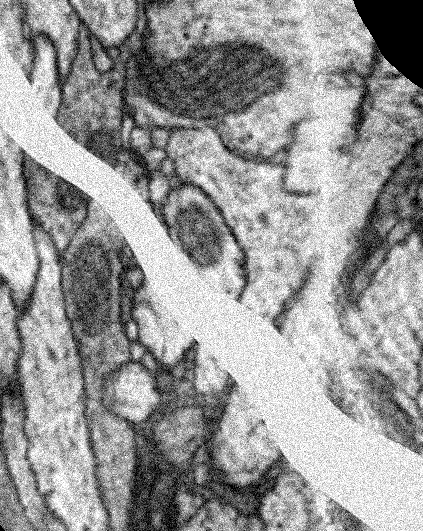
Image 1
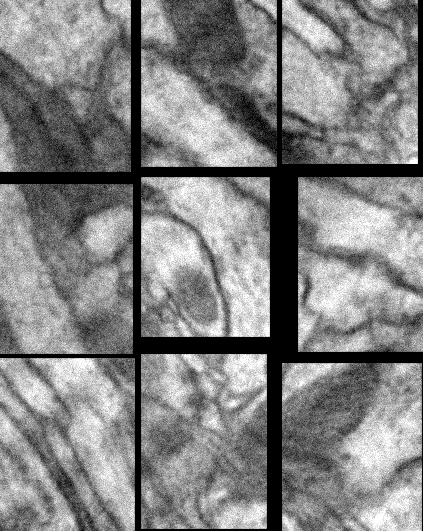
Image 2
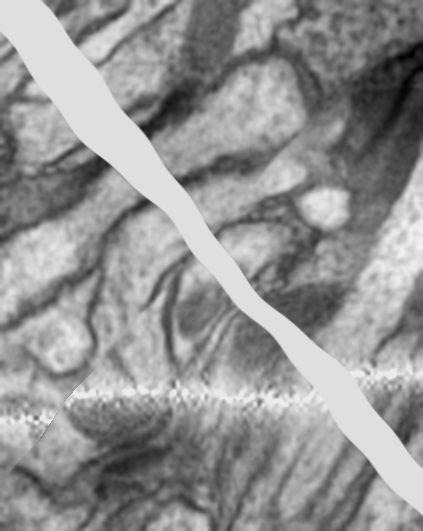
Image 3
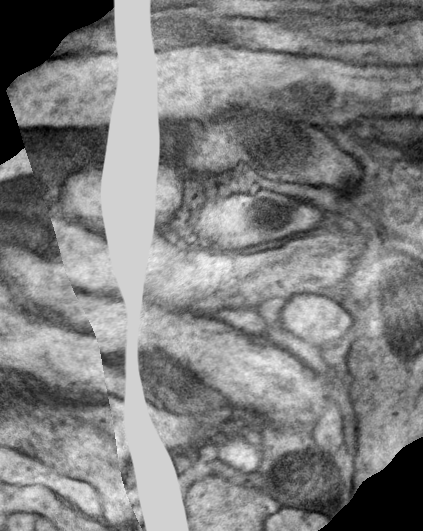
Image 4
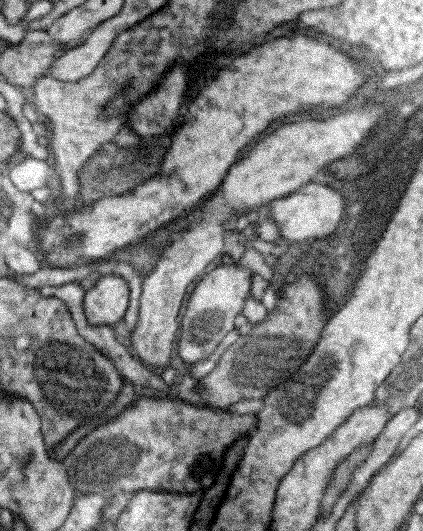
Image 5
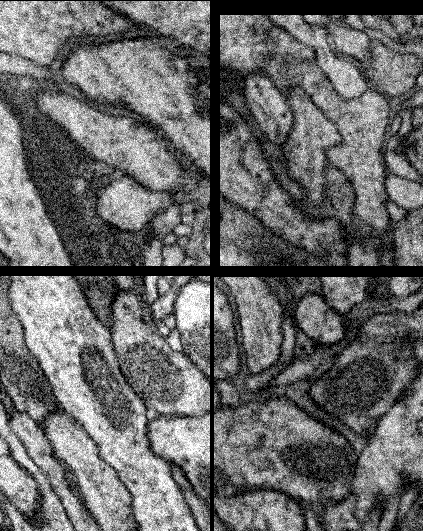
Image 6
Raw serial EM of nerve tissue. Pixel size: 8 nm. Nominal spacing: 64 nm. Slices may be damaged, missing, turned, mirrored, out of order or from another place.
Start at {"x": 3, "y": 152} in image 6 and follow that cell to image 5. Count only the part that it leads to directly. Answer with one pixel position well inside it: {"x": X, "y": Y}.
{"x": 367, "y": 341}

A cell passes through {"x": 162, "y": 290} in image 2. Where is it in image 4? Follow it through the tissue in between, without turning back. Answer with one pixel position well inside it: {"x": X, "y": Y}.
{"x": 230, "y": 185}

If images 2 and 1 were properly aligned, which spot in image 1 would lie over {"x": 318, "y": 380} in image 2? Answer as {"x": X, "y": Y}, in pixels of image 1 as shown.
{"x": 247, "y": 111}

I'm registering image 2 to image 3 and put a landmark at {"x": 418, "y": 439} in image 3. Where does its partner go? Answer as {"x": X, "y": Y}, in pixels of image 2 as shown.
{"x": 49, "y": 486}

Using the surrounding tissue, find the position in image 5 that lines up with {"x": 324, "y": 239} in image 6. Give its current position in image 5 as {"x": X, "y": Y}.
{"x": 116, "y": 222}

